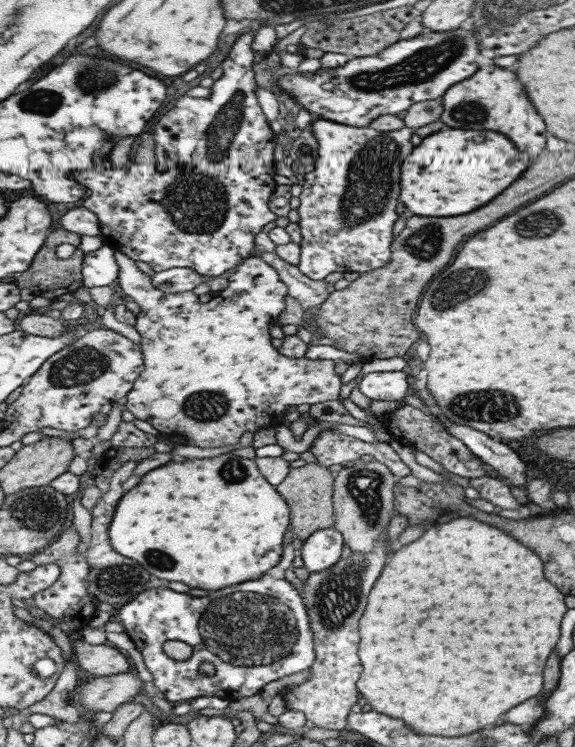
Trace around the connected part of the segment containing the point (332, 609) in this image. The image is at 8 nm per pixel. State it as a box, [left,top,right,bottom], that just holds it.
[281,532,387,730]

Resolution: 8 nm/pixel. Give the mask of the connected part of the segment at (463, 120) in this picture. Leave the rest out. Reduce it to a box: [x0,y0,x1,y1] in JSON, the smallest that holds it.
[438,65,545,156]

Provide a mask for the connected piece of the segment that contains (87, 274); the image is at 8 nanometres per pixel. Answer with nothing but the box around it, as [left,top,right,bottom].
[82,245,118,288]

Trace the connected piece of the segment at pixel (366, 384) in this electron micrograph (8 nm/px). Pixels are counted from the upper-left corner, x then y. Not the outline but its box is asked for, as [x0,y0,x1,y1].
[359,370,407,400]

